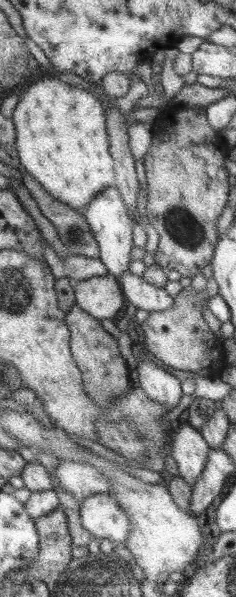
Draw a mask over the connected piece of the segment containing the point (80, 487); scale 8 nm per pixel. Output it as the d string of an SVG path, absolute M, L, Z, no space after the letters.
M60 461L56 470L51 474L51 481L53 484L53 490L59 486L66 492L73 494L77 500L92 496L93 494L108 493L110 496L113 494L114 486L111 482L114 480L108 480L107 474L102 474L98 469L80 463L74 463L69 461Z

